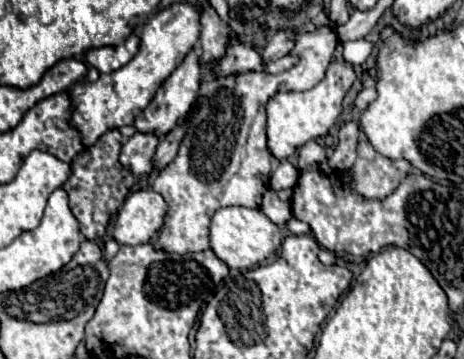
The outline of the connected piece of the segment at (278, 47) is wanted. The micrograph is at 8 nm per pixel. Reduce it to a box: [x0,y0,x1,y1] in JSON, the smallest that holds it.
[261,30,293,62]

